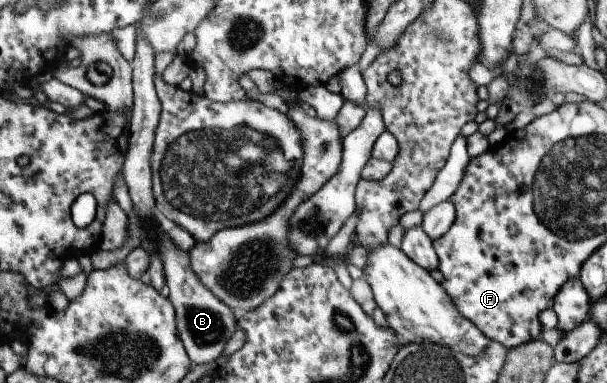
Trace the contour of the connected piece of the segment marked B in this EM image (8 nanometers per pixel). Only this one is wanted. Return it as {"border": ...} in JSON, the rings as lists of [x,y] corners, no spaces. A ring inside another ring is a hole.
{"border":[[[137,209],[129,213],[129,237],[130,241],[117,249],[117,251],[104,251],[99,249],[92,253],[92,267],[95,270],[113,269],[113,265],[119,265],[127,260],[137,248],[141,248],[145,239],[155,239],[161,263],[165,267],[166,275],[166,294],[171,299],[175,310],[177,311],[177,326],[180,330],[180,339],[184,342],[184,347],[188,351],[189,358],[194,365],[209,365],[215,363],[219,357],[222,357],[227,343],[231,337],[237,333],[237,324],[239,320],[235,319],[233,311],[227,306],[207,285],[199,279],[199,275],[193,271],[191,265],[191,250],[183,251],[175,245],[175,241],[165,233],[161,227],[160,218],[153,219],[149,217],[149,223],[141,223]]]}

